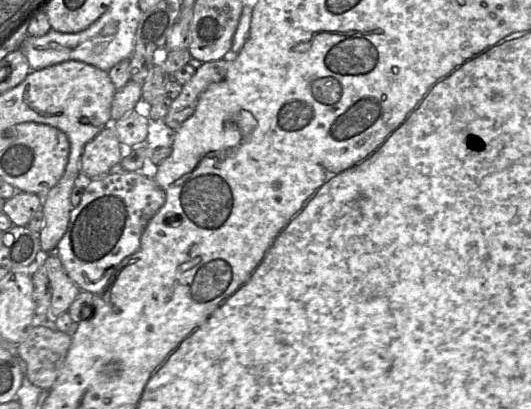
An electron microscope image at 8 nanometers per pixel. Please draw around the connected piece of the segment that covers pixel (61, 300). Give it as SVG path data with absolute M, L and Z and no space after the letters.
M56 253L41 255L40 262L46 268L52 289L50 318L67 312L80 293L79 287L71 280Z

